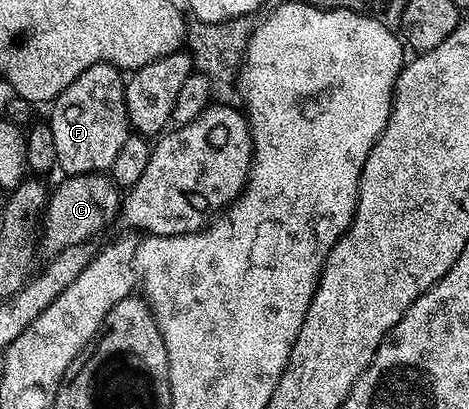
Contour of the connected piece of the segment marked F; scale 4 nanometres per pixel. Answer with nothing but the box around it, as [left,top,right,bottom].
[48,64,132,176]

